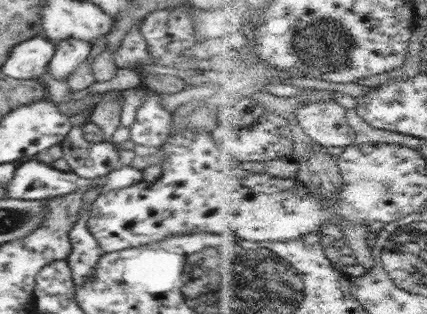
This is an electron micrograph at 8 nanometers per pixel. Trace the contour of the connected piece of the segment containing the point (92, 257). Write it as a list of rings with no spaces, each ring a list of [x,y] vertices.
[[[93,205],[83,211],[81,219],[69,231],[71,252],[67,260],[71,267],[72,286],[80,287],[95,276],[95,267],[104,253],[87,228],[90,209]]]

